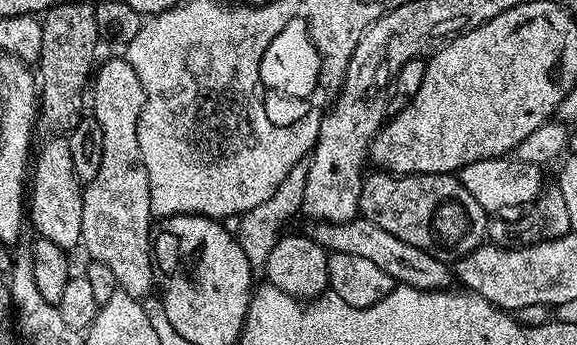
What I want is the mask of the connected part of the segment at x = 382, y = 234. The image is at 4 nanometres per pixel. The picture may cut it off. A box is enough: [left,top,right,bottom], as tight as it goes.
[305,216,453,291]

